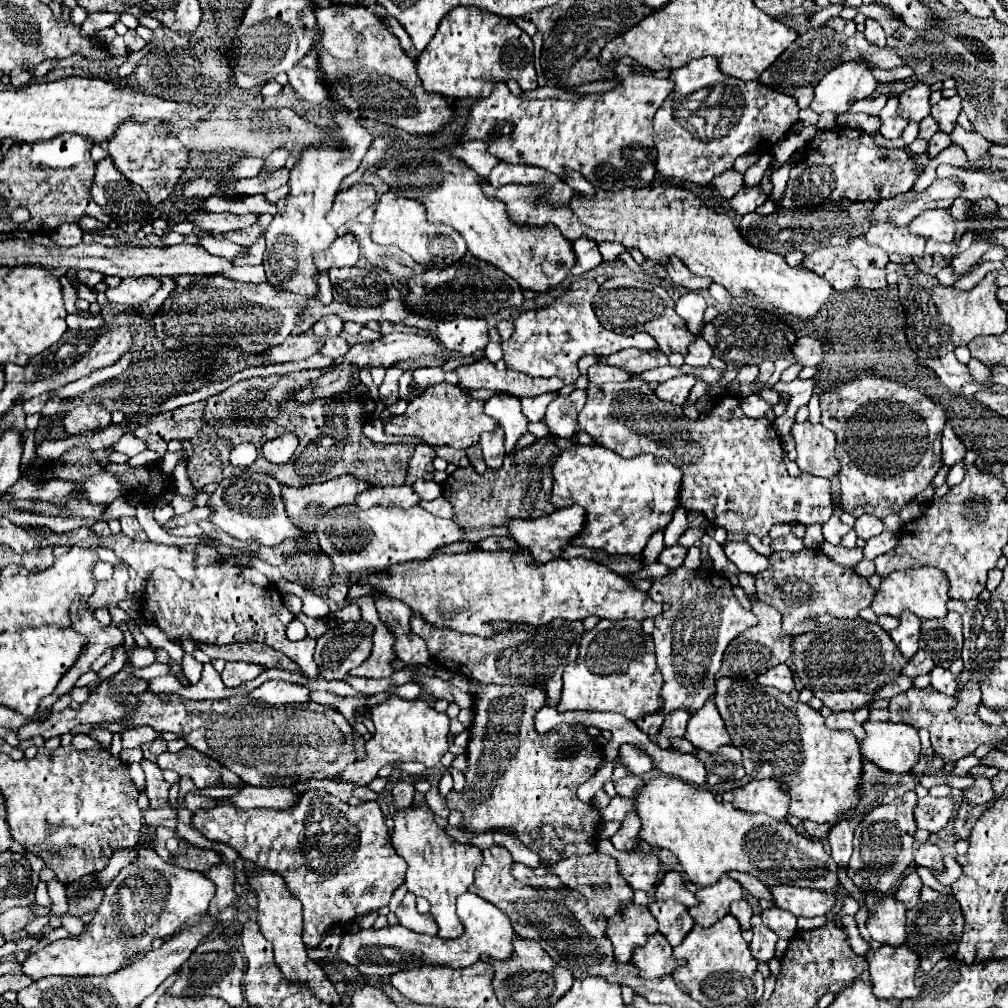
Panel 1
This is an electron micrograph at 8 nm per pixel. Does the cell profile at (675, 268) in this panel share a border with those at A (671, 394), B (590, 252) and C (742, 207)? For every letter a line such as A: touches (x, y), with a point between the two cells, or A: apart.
A: apart
B: apart
C: apart

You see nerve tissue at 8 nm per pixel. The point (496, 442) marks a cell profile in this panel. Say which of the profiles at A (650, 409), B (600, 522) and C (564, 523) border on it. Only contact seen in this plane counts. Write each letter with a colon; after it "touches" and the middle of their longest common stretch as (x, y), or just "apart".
A: apart
B: apart
C: apart

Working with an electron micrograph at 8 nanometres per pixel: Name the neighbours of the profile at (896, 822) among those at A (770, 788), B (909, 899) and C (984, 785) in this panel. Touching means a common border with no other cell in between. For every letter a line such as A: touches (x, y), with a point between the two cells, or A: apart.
A: apart
B: touches (900, 880)
C: apart

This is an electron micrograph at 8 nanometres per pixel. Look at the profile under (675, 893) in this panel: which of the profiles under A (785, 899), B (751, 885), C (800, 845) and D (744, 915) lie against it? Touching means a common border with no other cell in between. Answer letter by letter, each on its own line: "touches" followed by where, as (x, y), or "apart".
A: apart
B: apart
C: touches (682, 874)
D: apart

